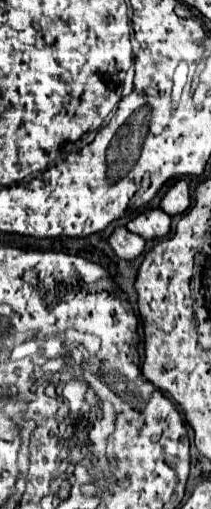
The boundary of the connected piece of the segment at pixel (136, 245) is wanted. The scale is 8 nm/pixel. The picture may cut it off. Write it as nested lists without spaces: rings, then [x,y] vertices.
[[[116,227],[114,233],[108,239],[114,253],[122,259],[134,259],[144,251],[146,241],[134,233],[130,233],[126,227]]]

